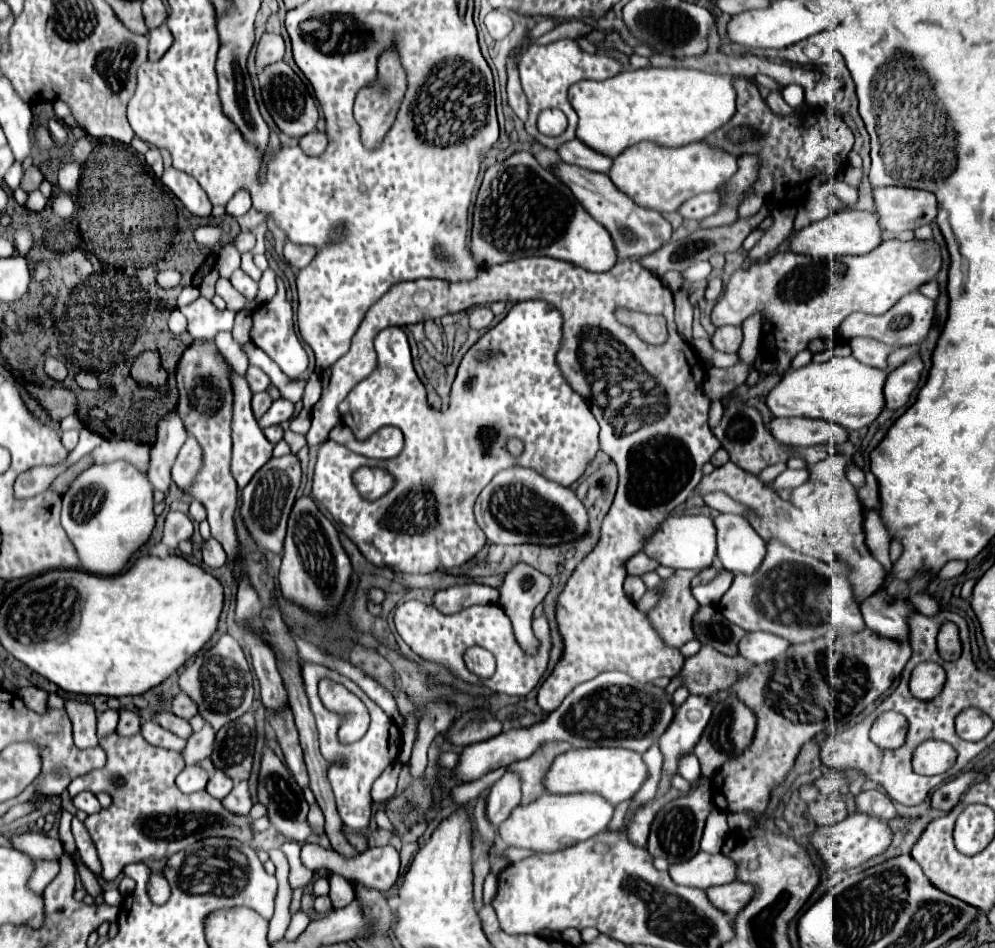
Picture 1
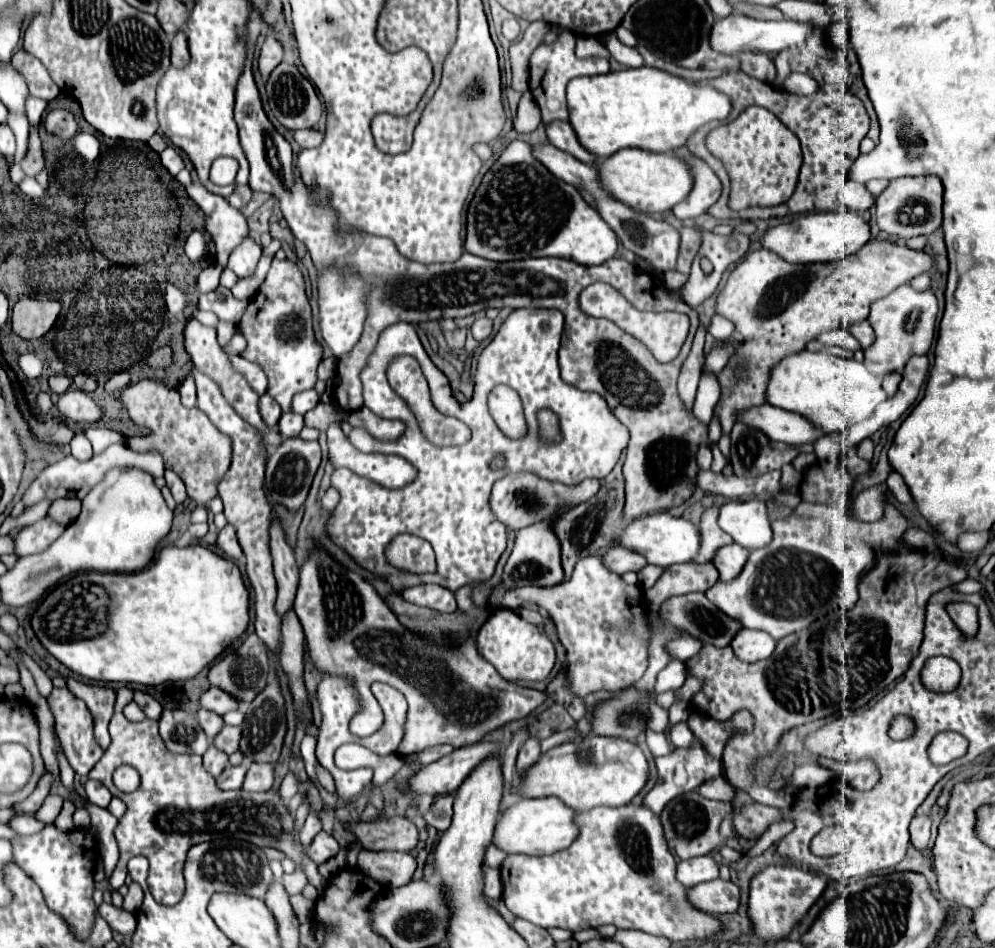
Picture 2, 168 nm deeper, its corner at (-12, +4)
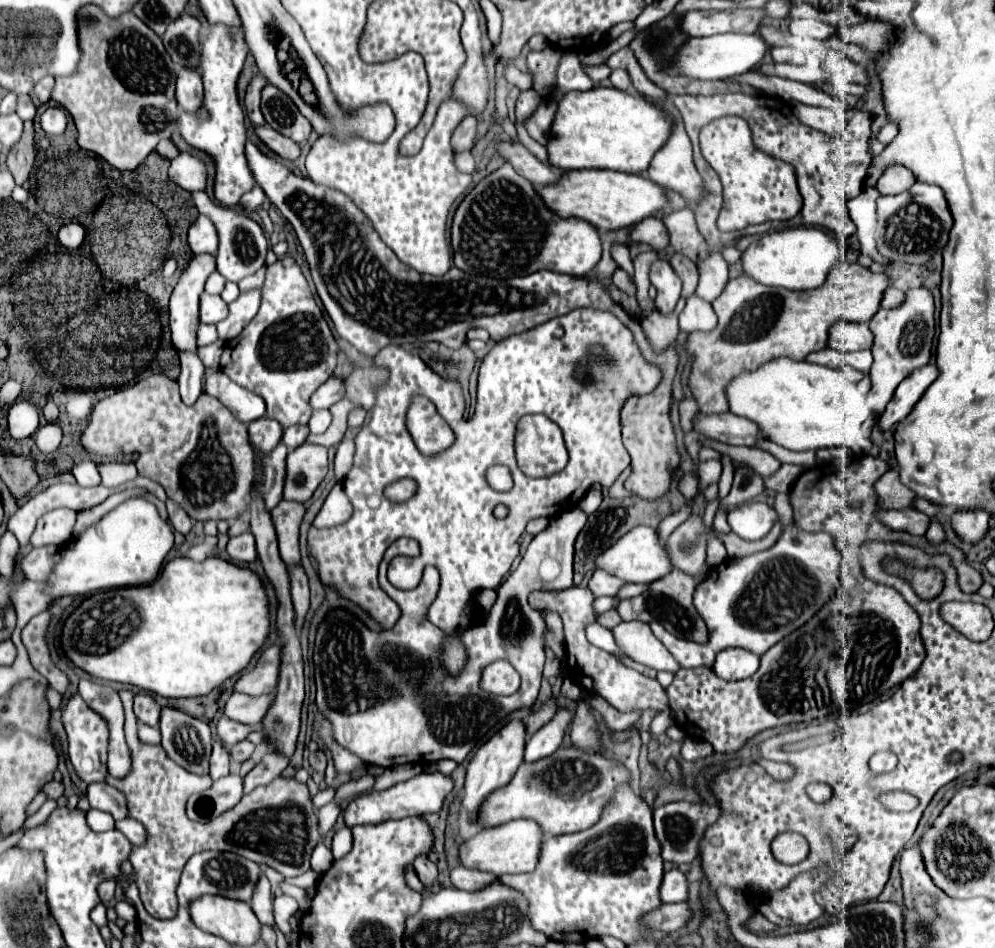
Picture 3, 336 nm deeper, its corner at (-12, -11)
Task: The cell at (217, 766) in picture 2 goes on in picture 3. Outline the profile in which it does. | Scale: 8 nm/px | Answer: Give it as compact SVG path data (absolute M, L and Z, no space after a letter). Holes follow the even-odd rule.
M216 740L214 750L212 750L212 758L210 758L210 776L212 776L212 780L218 780L226 774L230 774L230 754L222 746L222 742Z

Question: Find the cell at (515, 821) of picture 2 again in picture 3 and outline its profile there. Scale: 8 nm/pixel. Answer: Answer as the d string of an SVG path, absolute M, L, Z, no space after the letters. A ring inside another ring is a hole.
M512 820L502 826L484 828L470 840L462 842L458 848L458 860L466 868L490 872L496 878L504 874L520 874L520 872L532 872L536 866L536 860L540 856L540 844L542 844L542 832L538 824L530 820Z

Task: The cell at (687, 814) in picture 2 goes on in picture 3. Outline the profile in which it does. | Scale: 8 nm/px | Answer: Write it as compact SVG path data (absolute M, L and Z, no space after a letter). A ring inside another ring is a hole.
M672 802L654 810L654 830L656 838L662 846L662 858L672 864L686 864L698 858L698 844L708 828L708 824L716 822L720 816L720 808L716 804L692 804L692 802Z

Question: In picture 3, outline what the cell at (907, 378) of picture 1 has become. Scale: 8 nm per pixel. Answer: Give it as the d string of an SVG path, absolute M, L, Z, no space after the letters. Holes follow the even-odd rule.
M926 364L924 368L918 368L916 372L912 372L912 376L908 376L908 380L904 380L904 384L900 384L892 396L892 400L888 402L886 410L880 416L880 428L888 430L894 424L902 422L912 408L916 406L916 402L922 398L922 394L926 392L926 388L938 378L938 366L936 364Z

